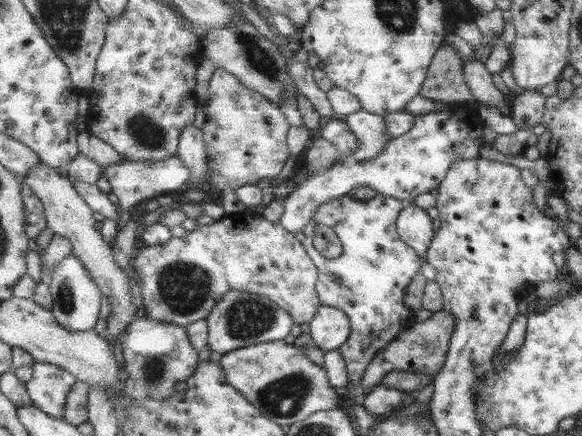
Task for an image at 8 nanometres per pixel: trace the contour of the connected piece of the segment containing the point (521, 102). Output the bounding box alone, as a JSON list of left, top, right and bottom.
[511,89,545,129]

